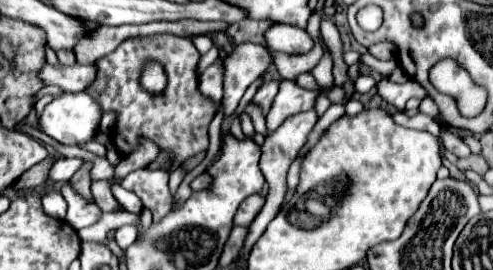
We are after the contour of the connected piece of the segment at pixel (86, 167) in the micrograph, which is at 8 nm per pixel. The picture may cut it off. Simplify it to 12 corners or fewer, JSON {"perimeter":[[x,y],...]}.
{"perimeter":[[85,162],[72,177],[72,186],[93,201],[89,193],[92,168],[91,162]]}

